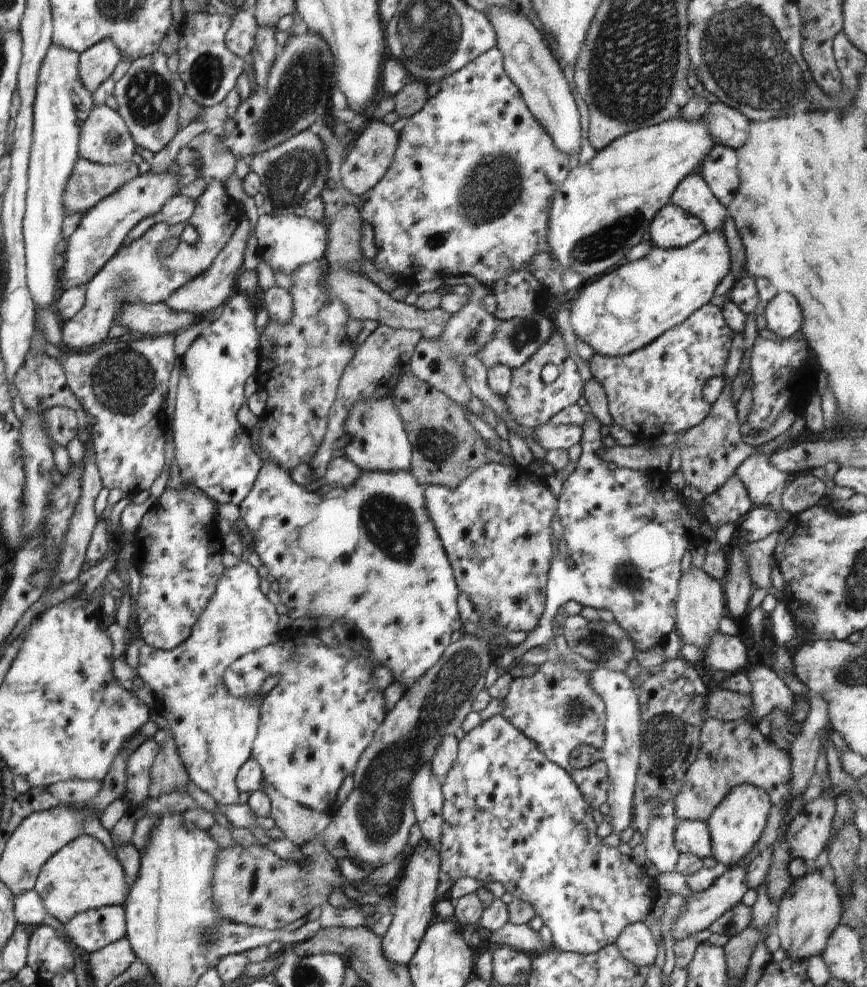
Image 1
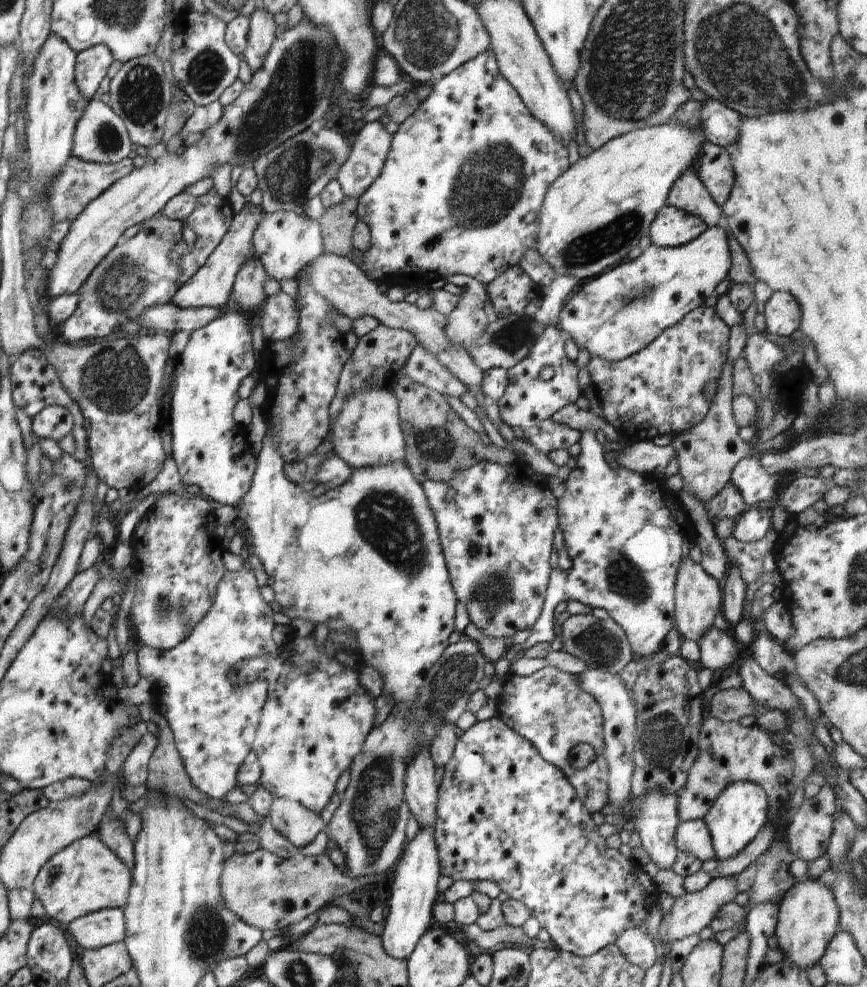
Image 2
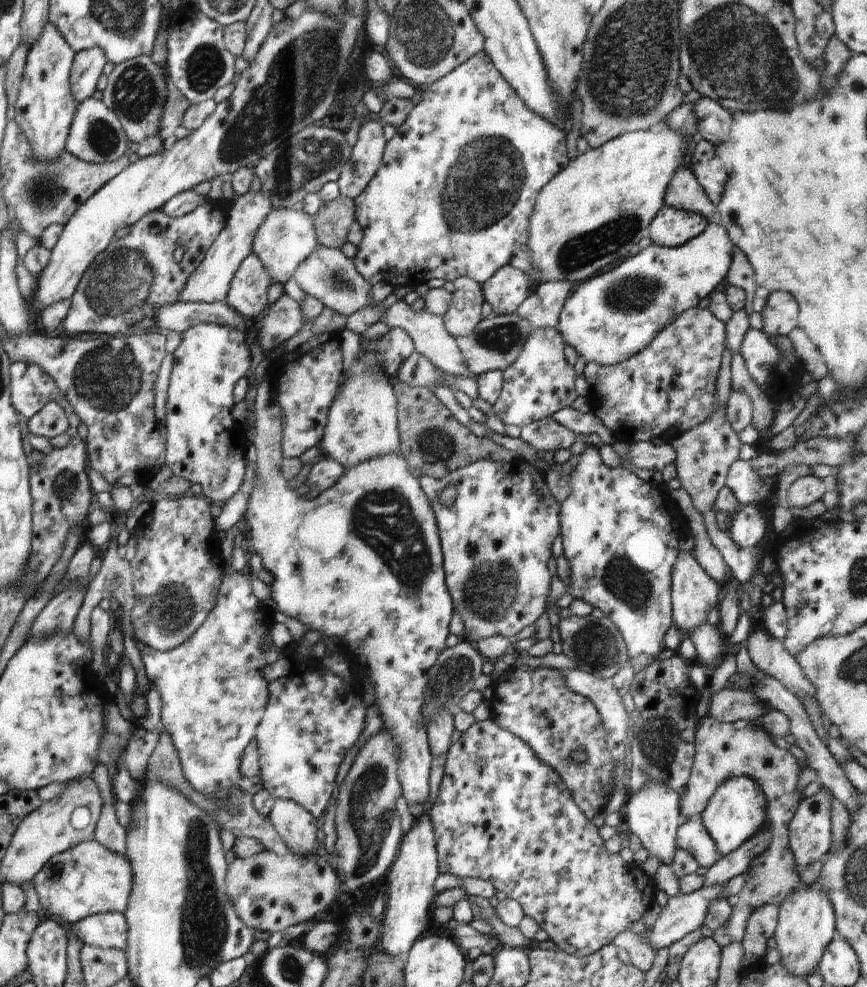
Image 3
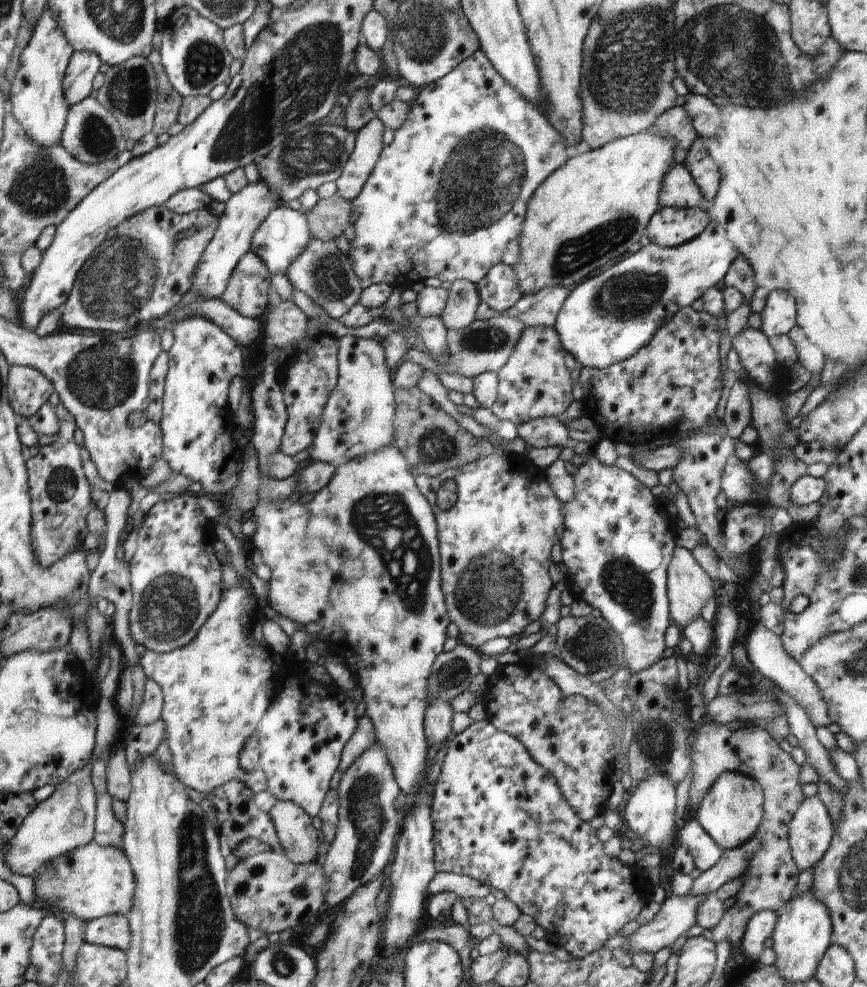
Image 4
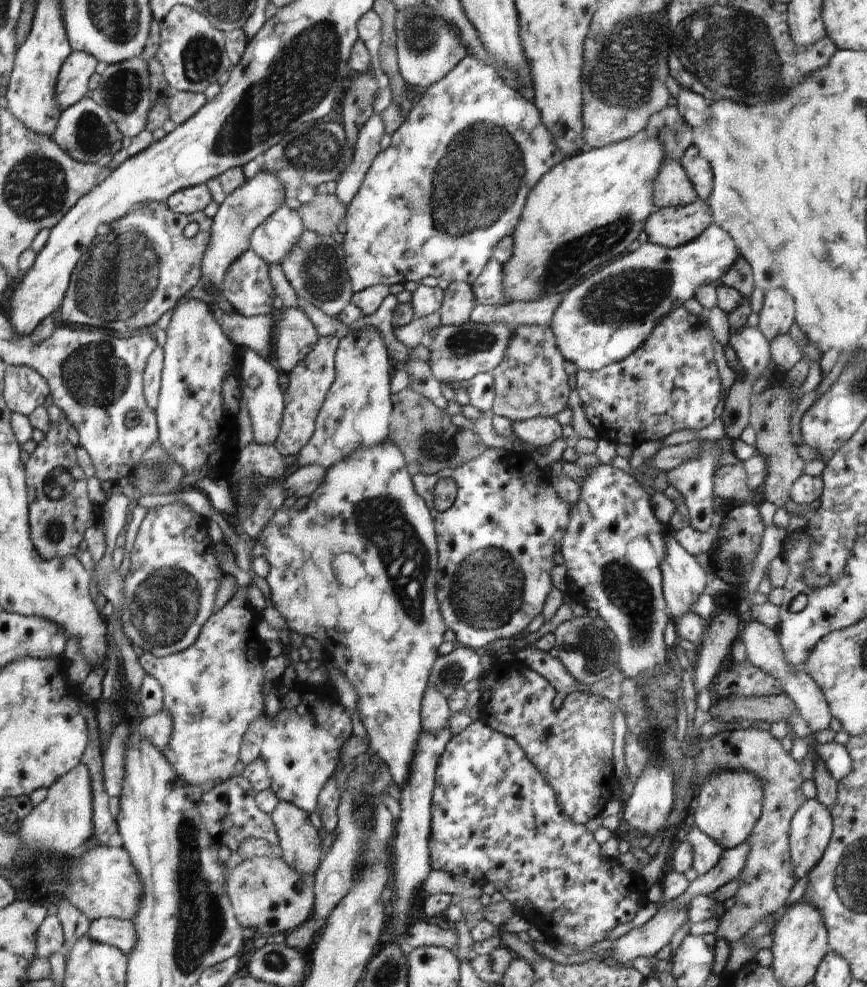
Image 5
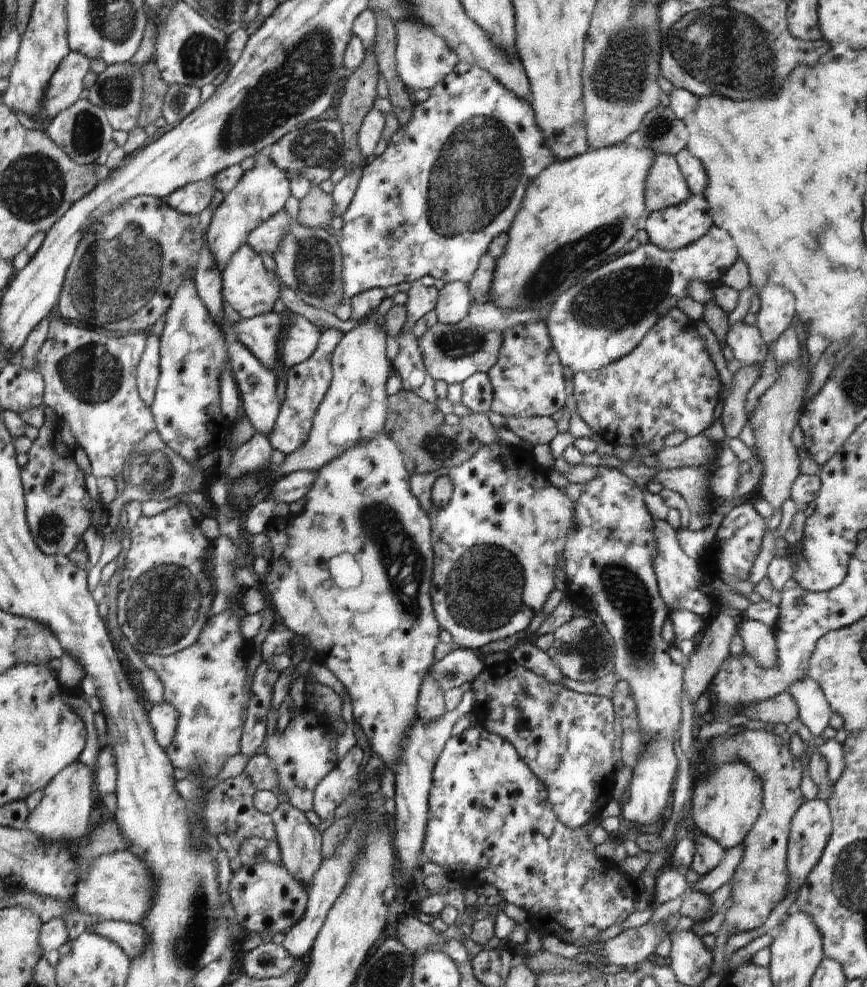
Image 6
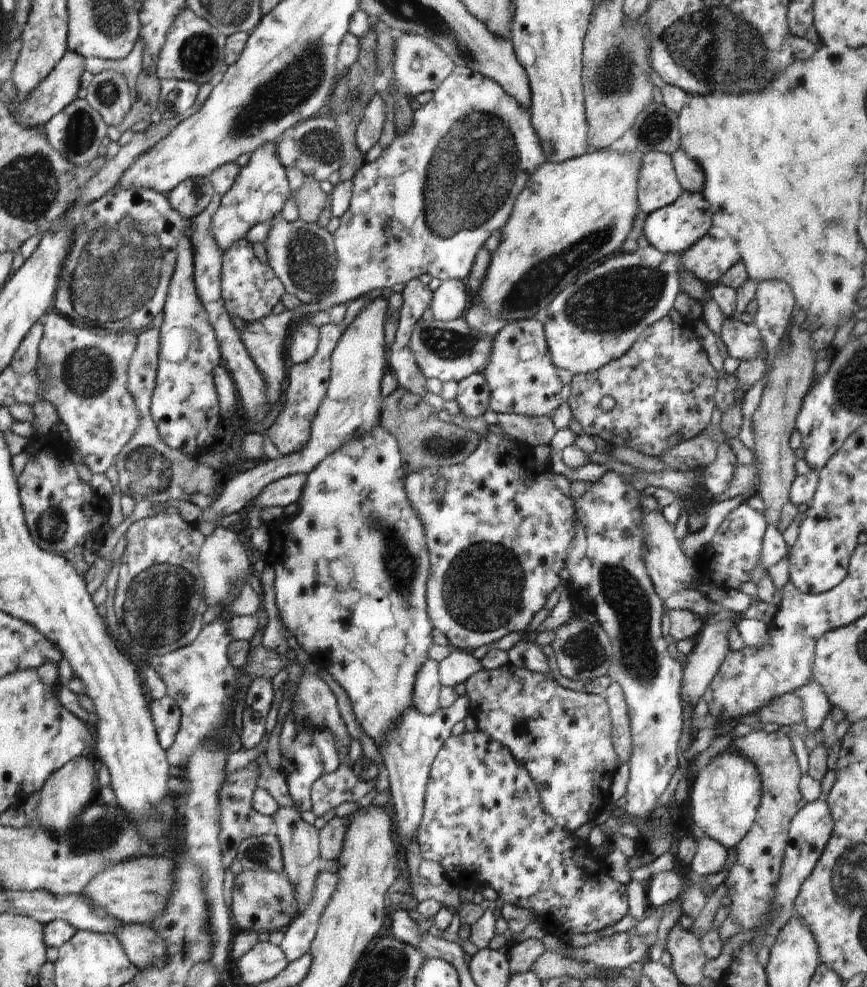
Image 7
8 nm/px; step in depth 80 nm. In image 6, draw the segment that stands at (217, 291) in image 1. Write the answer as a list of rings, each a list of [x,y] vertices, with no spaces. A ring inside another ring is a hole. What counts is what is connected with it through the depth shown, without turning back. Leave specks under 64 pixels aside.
[[[262,151],[254,157],[256,159],[254,167],[247,170],[238,184],[223,196],[207,228],[206,244],[220,268],[230,262],[239,248],[246,244],[251,230],[284,209],[284,204],[291,195],[290,178],[287,172],[283,169],[279,170],[278,166],[268,157],[268,152]]]

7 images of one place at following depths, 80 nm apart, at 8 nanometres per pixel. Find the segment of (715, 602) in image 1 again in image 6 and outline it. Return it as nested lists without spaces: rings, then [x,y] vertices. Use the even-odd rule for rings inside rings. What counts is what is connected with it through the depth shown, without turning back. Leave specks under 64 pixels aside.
[[[662,519],[653,520],[654,528],[654,538],[657,546],[657,551],[655,558],[653,560],[653,569],[656,575],[656,580],[658,581],[659,593],[662,600],[666,603],[666,606],[670,610],[676,610],[674,605],[684,594],[690,589],[696,589],[700,586],[702,578],[705,574],[701,567],[700,561],[692,560],[679,545],[677,539],[677,530],[674,530],[668,522]]]

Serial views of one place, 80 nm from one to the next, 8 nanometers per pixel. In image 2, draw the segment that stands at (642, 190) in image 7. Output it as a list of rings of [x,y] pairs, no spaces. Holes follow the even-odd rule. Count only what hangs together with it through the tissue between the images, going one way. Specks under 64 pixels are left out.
[[[686,169],[672,185],[667,204],[700,217],[709,227],[722,224],[722,209],[714,202],[699,176]]]

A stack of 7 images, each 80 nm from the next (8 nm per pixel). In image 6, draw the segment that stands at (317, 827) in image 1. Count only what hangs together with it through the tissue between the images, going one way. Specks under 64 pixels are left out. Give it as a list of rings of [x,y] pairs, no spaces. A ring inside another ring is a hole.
[[[281,803],[270,815],[275,826],[275,838],[281,852],[281,864],[286,867],[290,876],[306,885],[306,890],[308,890],[314,873],[320,868],[324,858],[321,853],[321,834],[304,814],[305,812],[294,808],[290,803]]]

